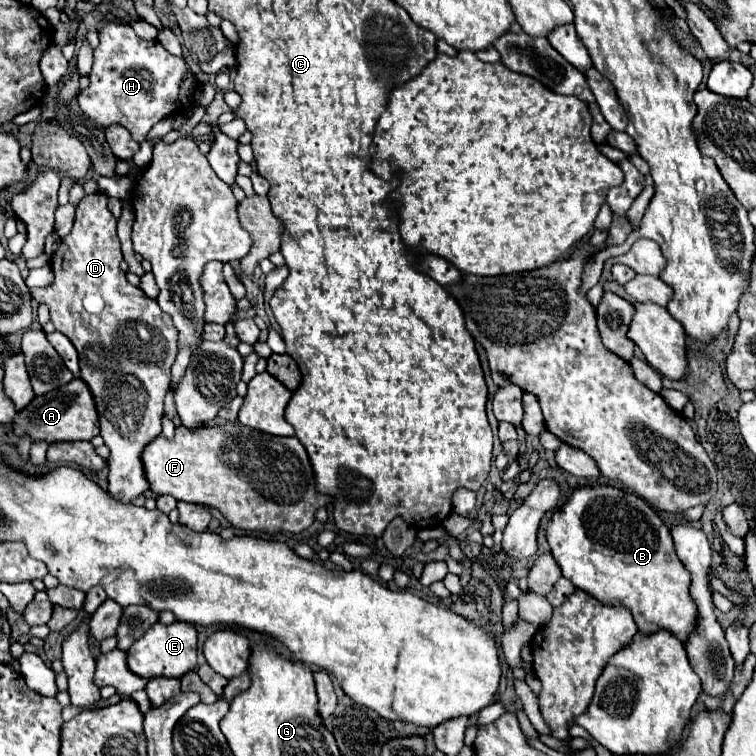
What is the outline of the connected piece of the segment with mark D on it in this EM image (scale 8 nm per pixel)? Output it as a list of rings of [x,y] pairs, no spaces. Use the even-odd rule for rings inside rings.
[[[102,192],[84,196],[76,206],[72,232],[62,238],[58,250],[50,258],[50,266],[56,276],[54,282],[46,288],[30,288],[30,294],[34,302],[48,306],[52,324],[58,332],[70,338],[80,354],[80,378],[94,392],[96,408],[100,414],[100,436],[110,448],[108,492],[120,502],[130,502],[150,488],[144,472],[142,452],[162,432],[162,402],[170,388],[170,366],[178,354],[178,330],[174,328],[170,316],[160,310],[156,300],[148,298],[144,292],[140,292],[140,288],[126,280],[126,272],[120,270],[120,262],[120,240],[116,236],[116,218],[108,210],[108,196]],[[112,388],[120,390],[120,396],[110,396],[108,392]]]

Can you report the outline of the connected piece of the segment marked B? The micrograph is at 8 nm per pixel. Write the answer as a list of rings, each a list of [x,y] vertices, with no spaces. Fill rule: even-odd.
[[[612,486],[576,488],[568,502],[552,516],[546,532],[552,556],[558,562],[562,576],[568,578],[576,588],[598,598],[602,604],[626,606],[632,612],[642,636],[652,636],[658,630],[668,630],[680,642],[690,638],[698,622],[698,610],[694,598],[690,596],[690,572],[686,572],[674,552],[674,540],[668,526],[640,496],[622,492]]]

